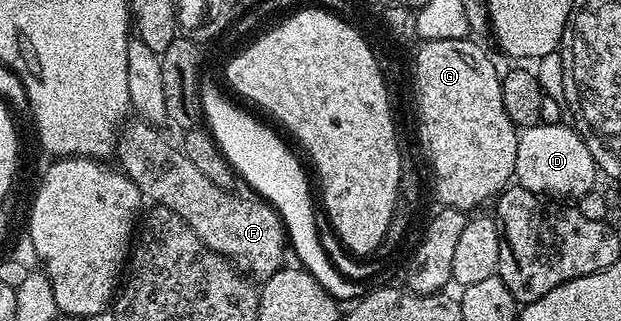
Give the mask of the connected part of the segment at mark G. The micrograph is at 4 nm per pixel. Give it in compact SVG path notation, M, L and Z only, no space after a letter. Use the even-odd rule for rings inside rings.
M441 38L440 40L425 40L418 46L419 53L415 56L415 104L419 108L419 144L423 147L425 155L431 159L431 172L435 175L435 192L439 195L439 204L448 208L460 208L462 210L475 210L478 204L483 204L487 199L498 197L504 188L512 183L515 175L514 163L517 160L517 146L520 133L515 123L505 114L505 102L501 102L501 79L500 69L495 69L493 61L487 57L487 52L474 39L464 38Z

